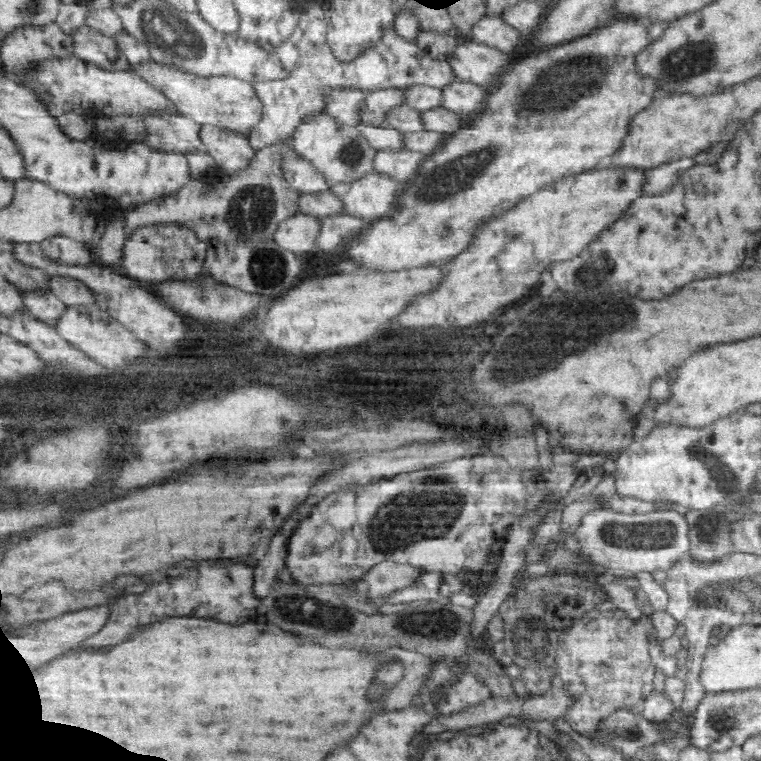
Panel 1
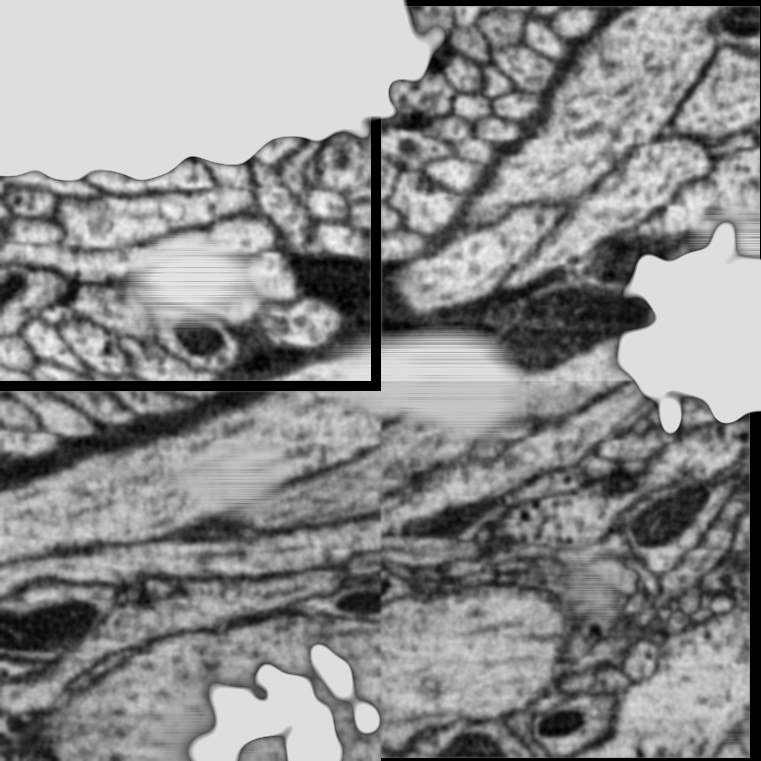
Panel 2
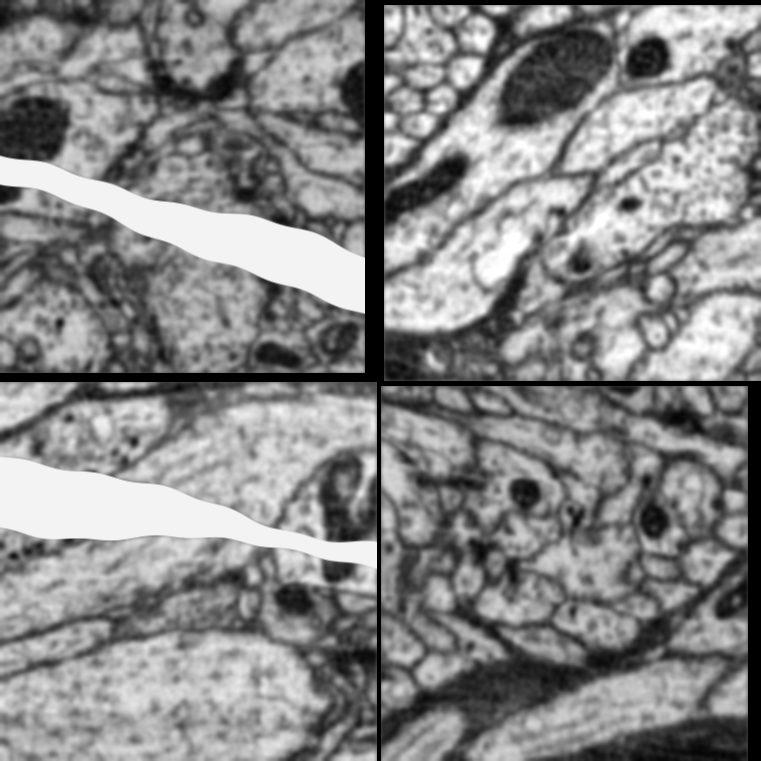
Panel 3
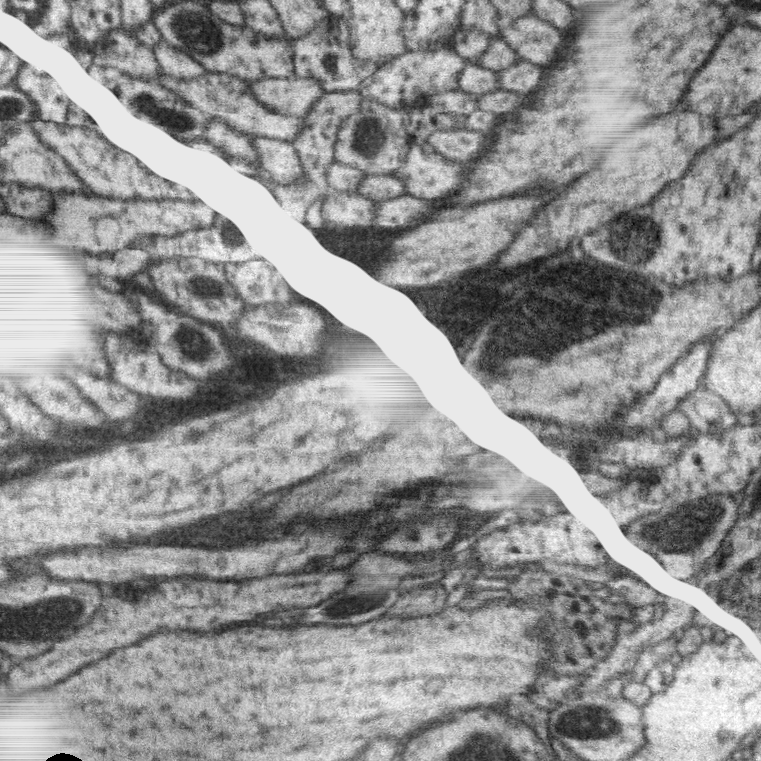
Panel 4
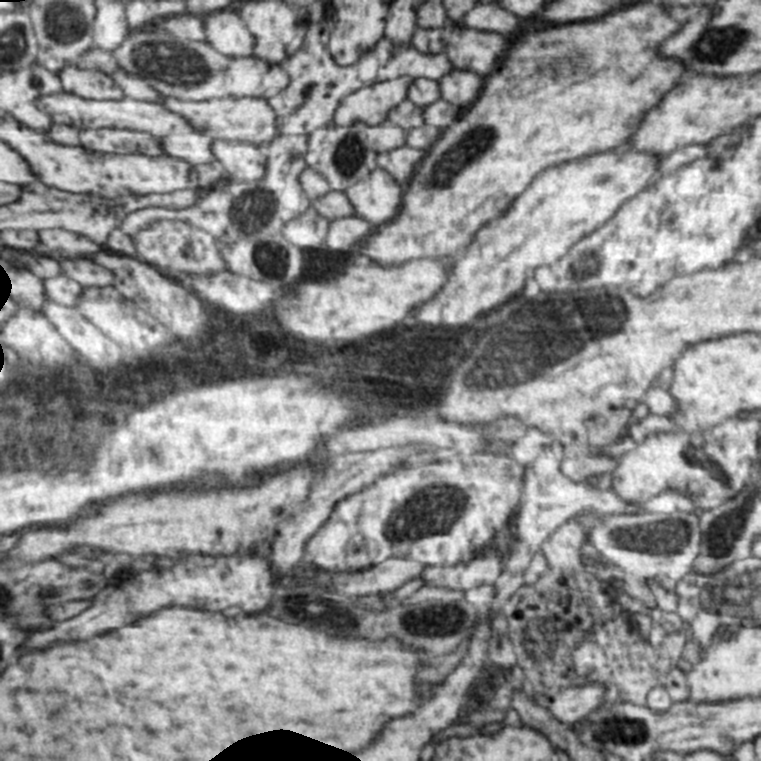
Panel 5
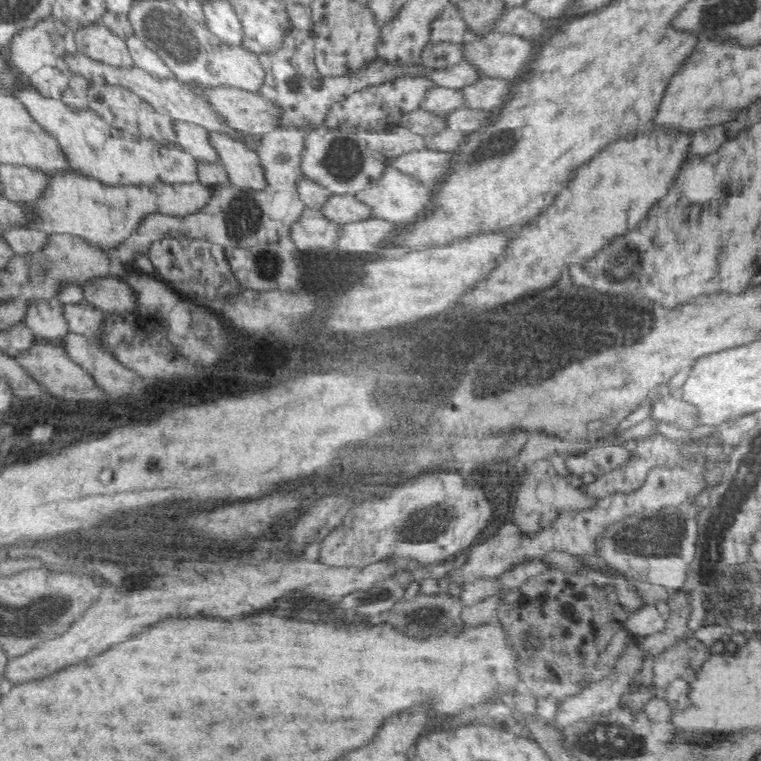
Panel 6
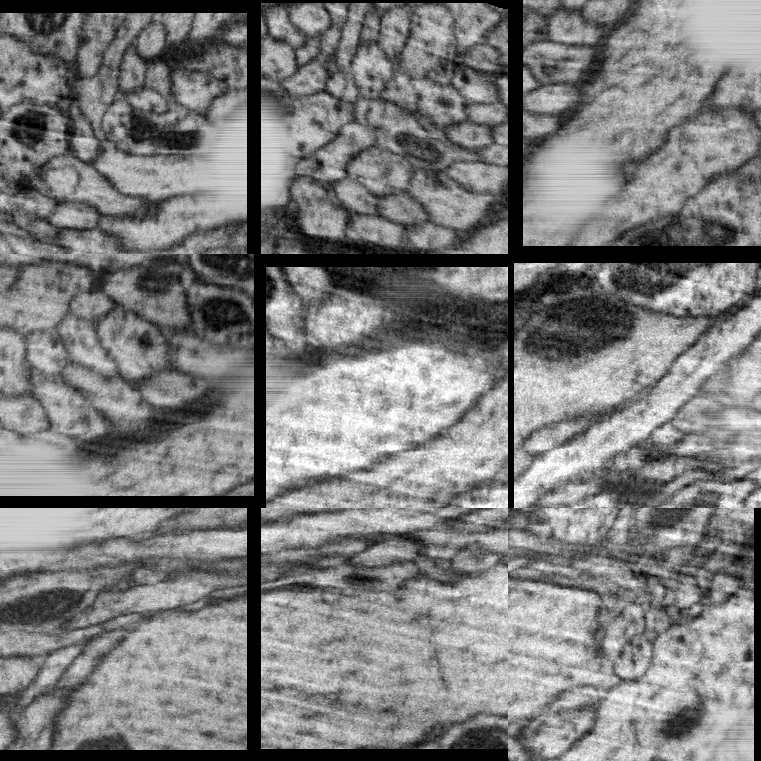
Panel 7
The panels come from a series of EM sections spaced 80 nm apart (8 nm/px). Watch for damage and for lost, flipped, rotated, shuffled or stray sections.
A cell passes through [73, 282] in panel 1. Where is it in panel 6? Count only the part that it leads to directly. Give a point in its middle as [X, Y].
[115, 296]

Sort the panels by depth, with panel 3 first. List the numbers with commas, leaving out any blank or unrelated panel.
3, 1, 5, 6, 4, 2, 7

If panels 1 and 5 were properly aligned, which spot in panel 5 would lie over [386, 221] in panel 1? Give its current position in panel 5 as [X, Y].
[376, 222]

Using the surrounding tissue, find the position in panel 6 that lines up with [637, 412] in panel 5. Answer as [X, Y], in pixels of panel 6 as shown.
[636, 415]

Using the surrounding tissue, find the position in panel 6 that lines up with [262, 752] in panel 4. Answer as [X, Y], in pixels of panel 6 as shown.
[283, 733]

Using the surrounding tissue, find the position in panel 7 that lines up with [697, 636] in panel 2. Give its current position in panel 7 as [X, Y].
[692, 634]

